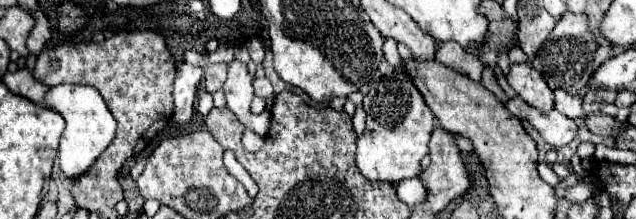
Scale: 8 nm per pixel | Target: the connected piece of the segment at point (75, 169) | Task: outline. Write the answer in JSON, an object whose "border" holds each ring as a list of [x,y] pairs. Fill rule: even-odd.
{"border":[[[57,85],[49,89],[45,95],[45,105],[57,113],[63,115],[67,121],[67,135],[65,135],[65,163],[61,163],[61,171],[75,179],[87,169],[93,167],[97,157],[111,145],[115,131],[117,131],[117,121],[113,113],[109,111],[105,99],[101,93],[93,87],[83,87],[83,85]]]}

